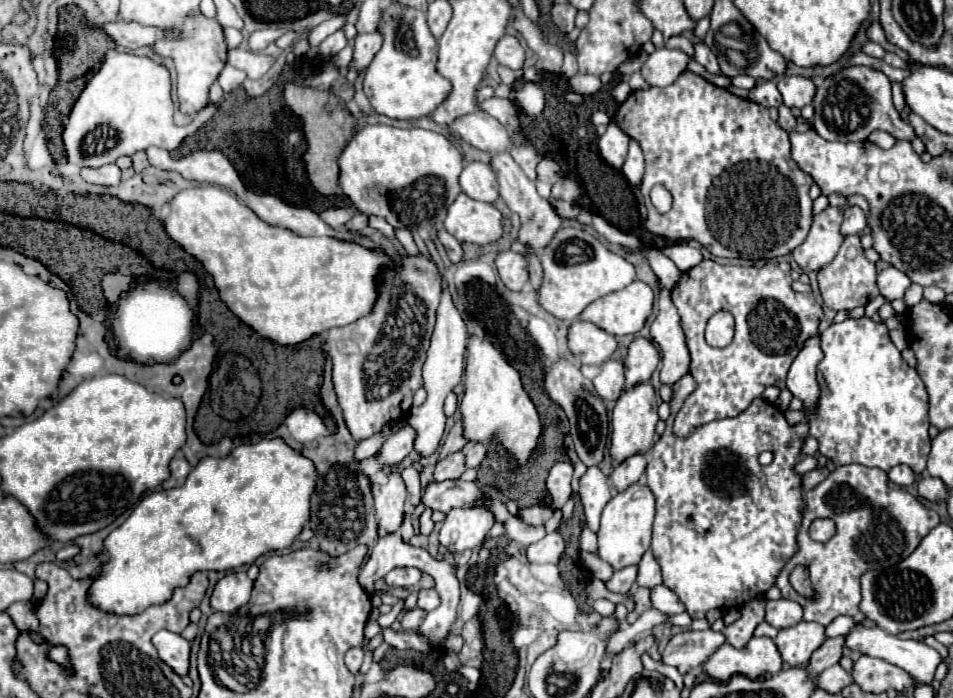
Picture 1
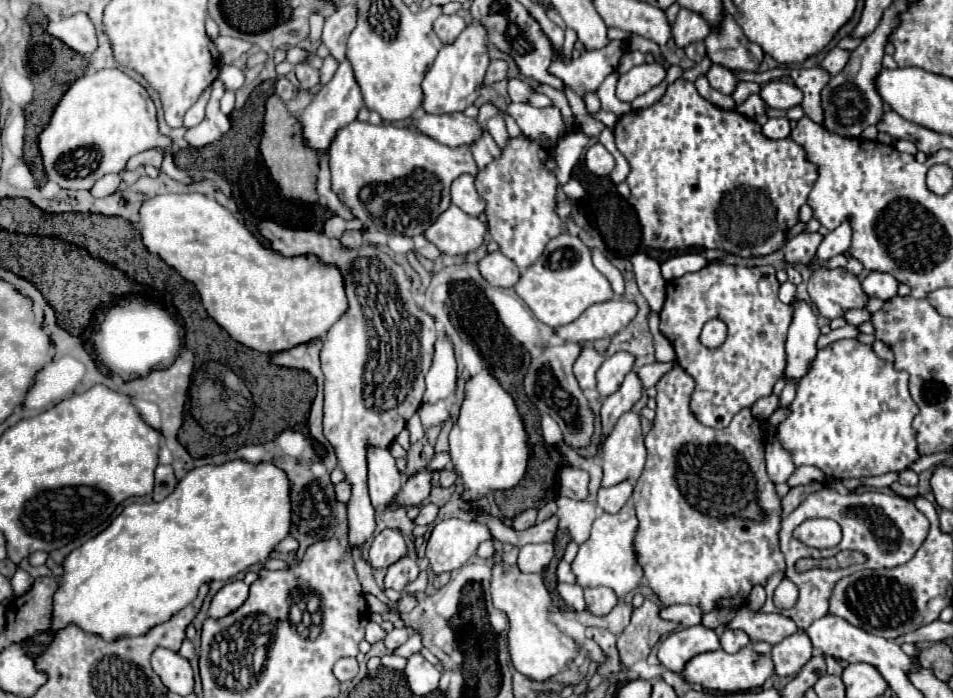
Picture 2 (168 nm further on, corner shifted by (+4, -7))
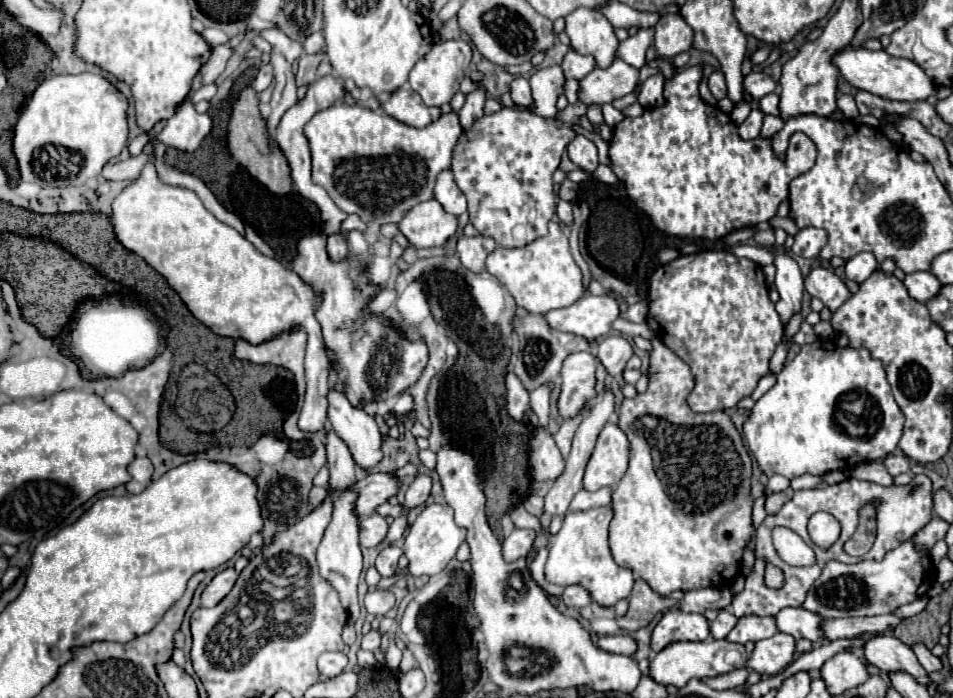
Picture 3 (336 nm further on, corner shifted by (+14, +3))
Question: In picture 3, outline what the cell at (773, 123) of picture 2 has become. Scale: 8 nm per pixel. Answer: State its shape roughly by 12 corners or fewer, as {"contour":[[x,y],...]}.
{"contour":[[753,110],[739,124],[739,136],[753,140],[761,134],[765,114]]}

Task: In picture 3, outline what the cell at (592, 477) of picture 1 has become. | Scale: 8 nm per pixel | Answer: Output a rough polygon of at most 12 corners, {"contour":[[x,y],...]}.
{"contour":[[545,430],[531,440],[529,466],[537,482],[555,482],[565,458]]}

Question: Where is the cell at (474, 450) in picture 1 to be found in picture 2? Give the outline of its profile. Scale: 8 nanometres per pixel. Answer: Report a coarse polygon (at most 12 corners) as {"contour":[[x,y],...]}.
{"contour":[[453,464],[439,472],[439,486],[449,488],[457,480]]}

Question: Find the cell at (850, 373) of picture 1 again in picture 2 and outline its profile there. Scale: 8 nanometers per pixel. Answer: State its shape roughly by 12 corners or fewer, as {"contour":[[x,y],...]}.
{"contour":[[837,340],[777,440],[835,480],[919,458],[907,372]]}

